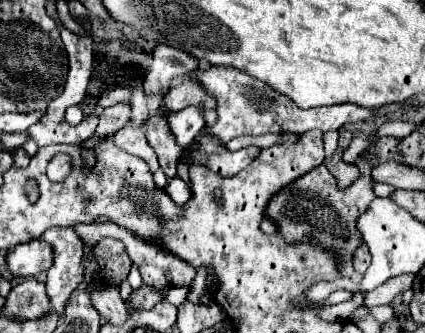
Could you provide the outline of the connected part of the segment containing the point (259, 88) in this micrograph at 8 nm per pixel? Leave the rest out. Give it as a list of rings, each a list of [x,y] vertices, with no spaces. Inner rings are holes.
[[[206,66],[194,74],[198,84],[212,96],[216,98],[216,114],[218,120],[212,126],[204,126],[198,136],[194,138],[194,144],[200,144],[204,136],[216,138],[220,142],[228,142],[238,136],[260,136],[266,132],[290,132],[290,134],[302,134],[308,130],[340,130],[342,126],[358,120],[368,120],[380,114],[380,110],[370,110],[362,108],[356,104],[336,104],[336,106],[322,106],[322,108],[312,108],[312,110],[302,110],[296,106],[292,98],[286,94],[276,92],[270,88],[266,82],[250,76],[244,70],[232,68],[232,66]]]

